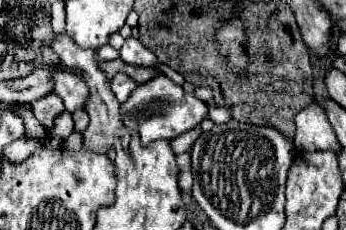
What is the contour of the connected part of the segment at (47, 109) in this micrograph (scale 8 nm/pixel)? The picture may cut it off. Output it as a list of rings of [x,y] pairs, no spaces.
[[[49,93],[43,99],[37,99],[35,103],[31,103],[31,111],[45,129],[51,129],[55,117],[59,117],[65,111],[65,107],[63,107],[63,101],[59,99],[59,95]]]

